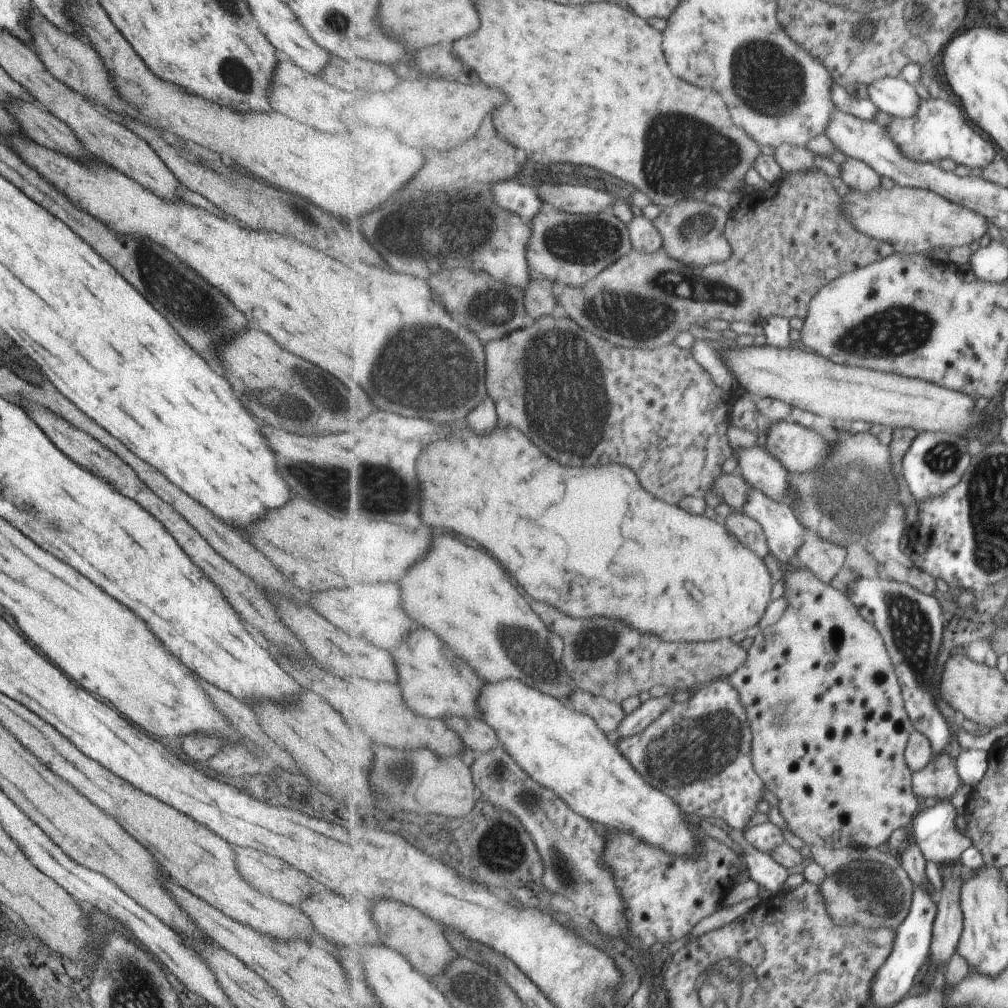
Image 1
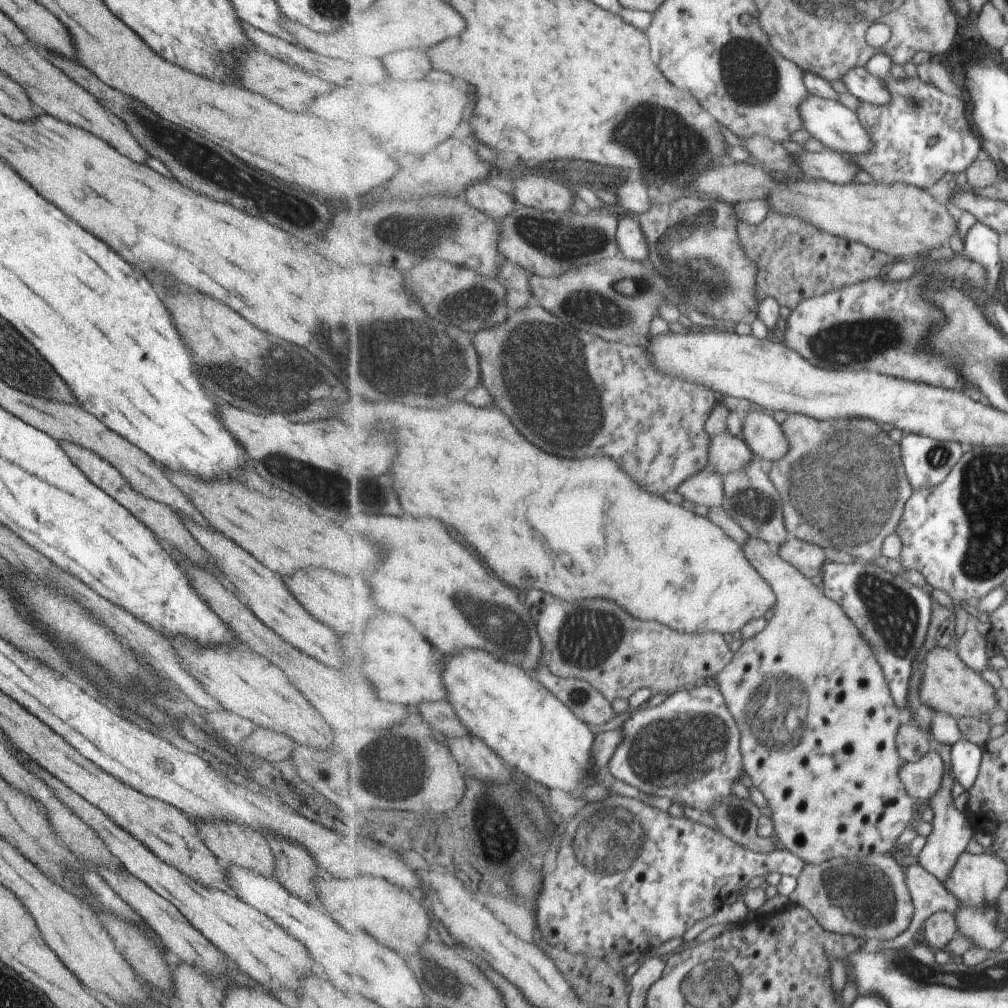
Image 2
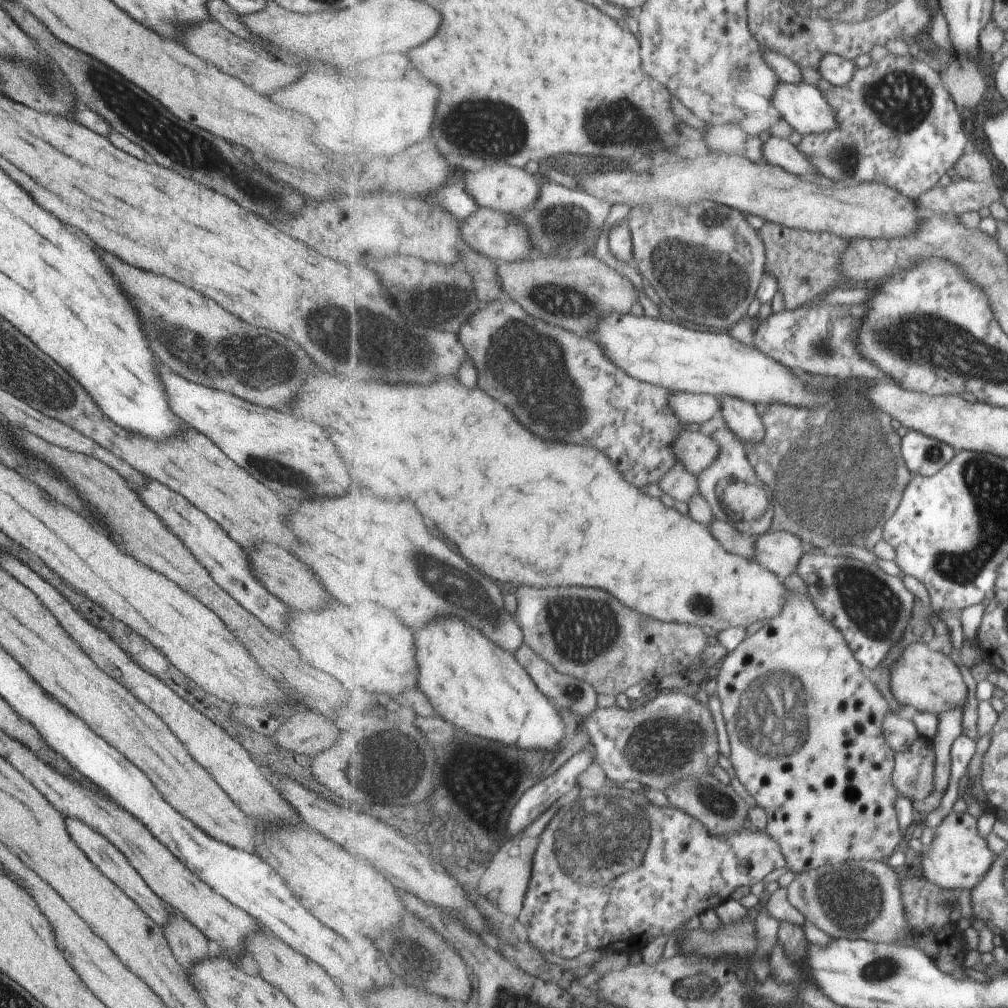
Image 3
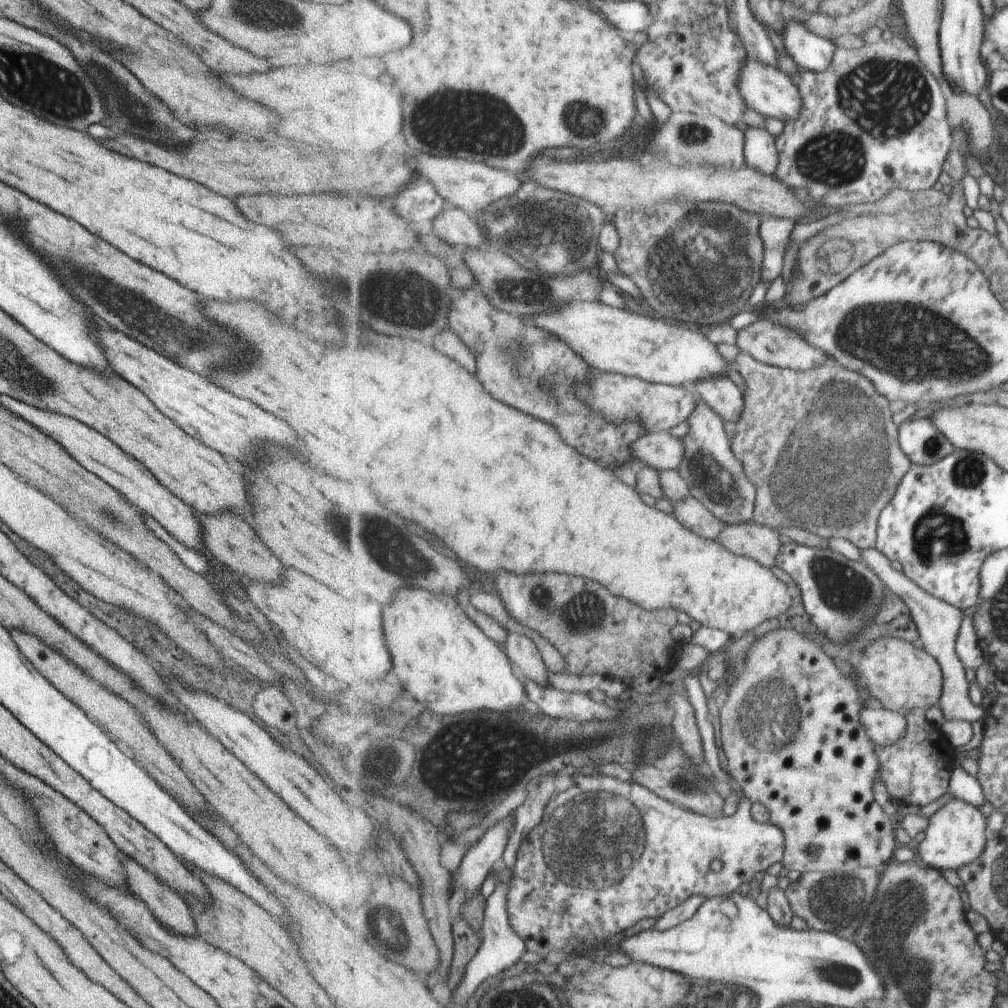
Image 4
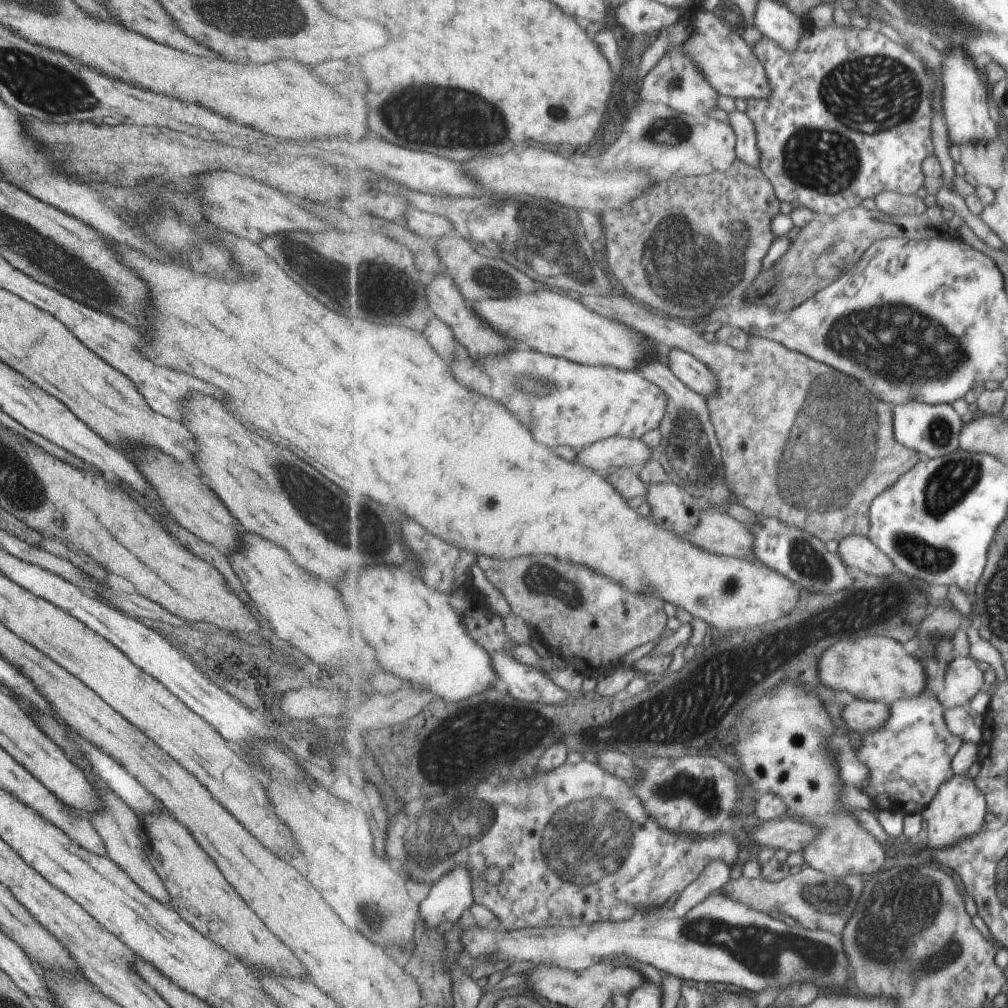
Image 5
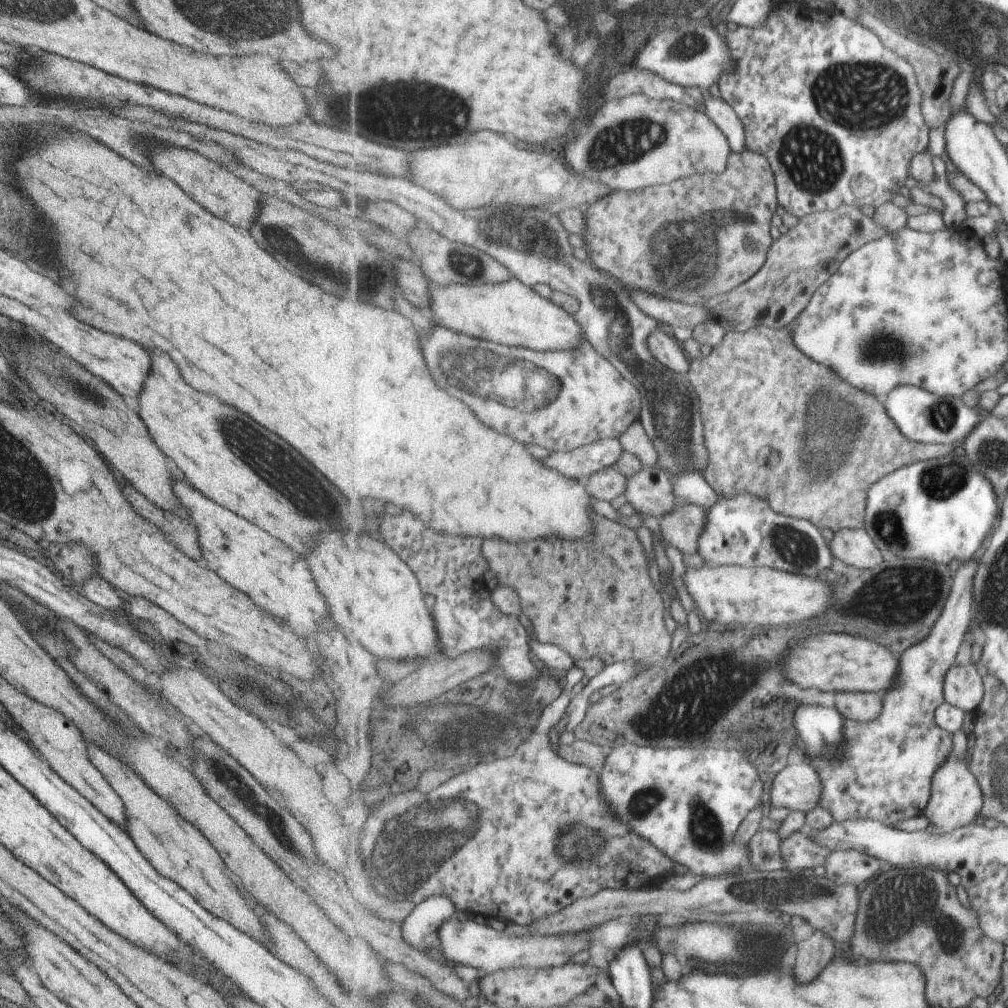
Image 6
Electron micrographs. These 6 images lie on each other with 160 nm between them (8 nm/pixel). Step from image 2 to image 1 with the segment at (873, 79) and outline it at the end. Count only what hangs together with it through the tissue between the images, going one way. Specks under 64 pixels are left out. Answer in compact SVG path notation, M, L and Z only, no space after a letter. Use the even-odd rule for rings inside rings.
M901 76L875 81L867 86L867 91L868 98L875 103L878 110L893 117L912 117L921 102L913 84L906 82Z

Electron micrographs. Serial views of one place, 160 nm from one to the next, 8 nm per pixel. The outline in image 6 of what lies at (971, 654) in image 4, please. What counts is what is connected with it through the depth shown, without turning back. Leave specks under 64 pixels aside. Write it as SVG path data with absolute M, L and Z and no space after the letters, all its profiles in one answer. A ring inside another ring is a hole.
M953 665L946 678L944 695L949 704L975 715L986 695L984 677L979 676L975 665Z

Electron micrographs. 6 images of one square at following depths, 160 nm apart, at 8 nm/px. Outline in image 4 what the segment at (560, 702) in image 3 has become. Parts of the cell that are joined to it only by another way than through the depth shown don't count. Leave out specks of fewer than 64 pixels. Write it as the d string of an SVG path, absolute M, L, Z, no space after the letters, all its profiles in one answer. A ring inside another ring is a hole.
M509 632L504 641L509 658L514 662L521 674L530 681L537 681L547 687L547 666L531 638L519 632Z

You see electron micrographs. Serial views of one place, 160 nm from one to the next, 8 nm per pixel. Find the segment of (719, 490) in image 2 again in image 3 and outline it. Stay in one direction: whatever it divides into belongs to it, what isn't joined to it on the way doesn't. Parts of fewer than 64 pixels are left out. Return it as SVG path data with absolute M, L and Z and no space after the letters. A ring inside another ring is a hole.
M680 463L667 476L663 476L663 480L659 482L658 486L663 493L668 494L677 502L691 502L693 496L700 494L697 474L689 472Z

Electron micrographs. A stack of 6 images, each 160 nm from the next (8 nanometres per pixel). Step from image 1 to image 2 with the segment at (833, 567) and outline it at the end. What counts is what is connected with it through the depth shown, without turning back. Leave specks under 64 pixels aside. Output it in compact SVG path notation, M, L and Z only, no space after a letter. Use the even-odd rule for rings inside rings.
M791 537L786 543L776 547L779 556L796 566L805 576L822 576L821 567L828 561L823 547L804 539Z

